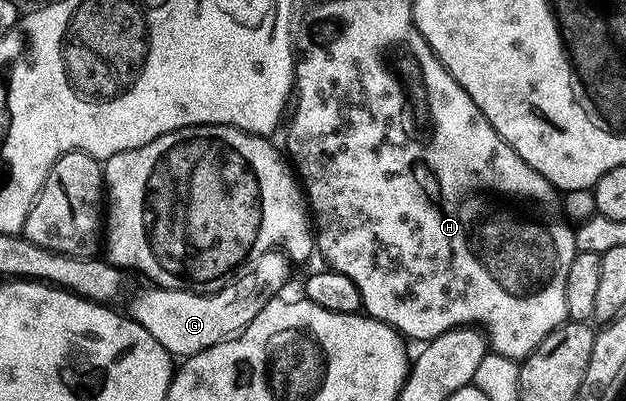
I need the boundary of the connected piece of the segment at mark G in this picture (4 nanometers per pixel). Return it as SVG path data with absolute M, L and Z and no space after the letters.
M269 251L248 261L242 267L241 274L216 295L192 295L190 291L164 291L162 287L153 285L148 288L150 291L139 292L127 311L132 319L143 325L143 329L147 329L147 333L151 333L151 337L155 337L155 341L159 341L159 345L163 345L163 349L169 351L170 355L174 357L198 355L200 351L211 349L245 331L247 325L251 325L251 321L255 321L255 317L263 313L265 306L284 292L281 290L285 287L285 281L291 277L291 269L293 269L292 262L284 252Z

